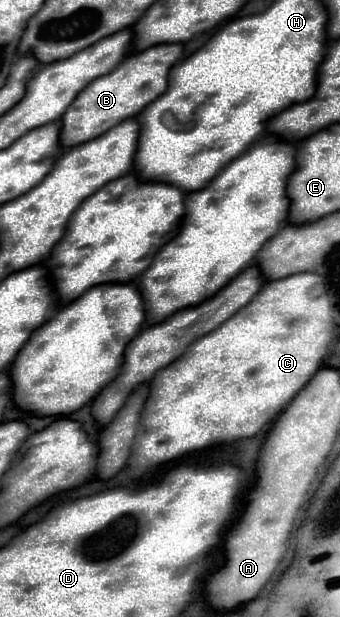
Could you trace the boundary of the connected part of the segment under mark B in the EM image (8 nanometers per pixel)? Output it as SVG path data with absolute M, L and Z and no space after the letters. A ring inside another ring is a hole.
M162 43L148 47L144 51L136 51L128 55L112 73L98 77L92 81L76 99L74 105L62 115L62 133L60 143L66 147L80 145L82 141L90 141L106 133L124 119L136 117L146 105L158 99L168 87L168 73L172 65L180 59L184 45L180 43Z

